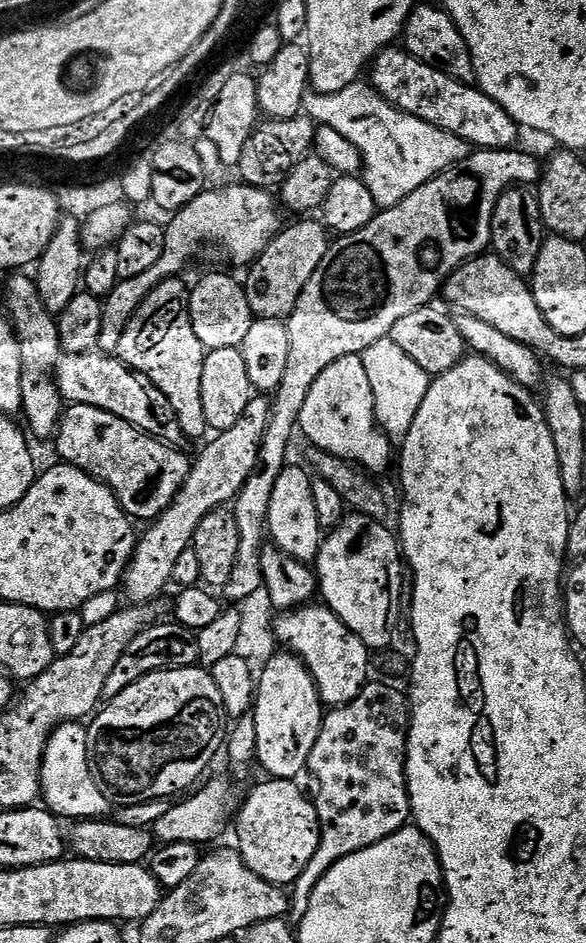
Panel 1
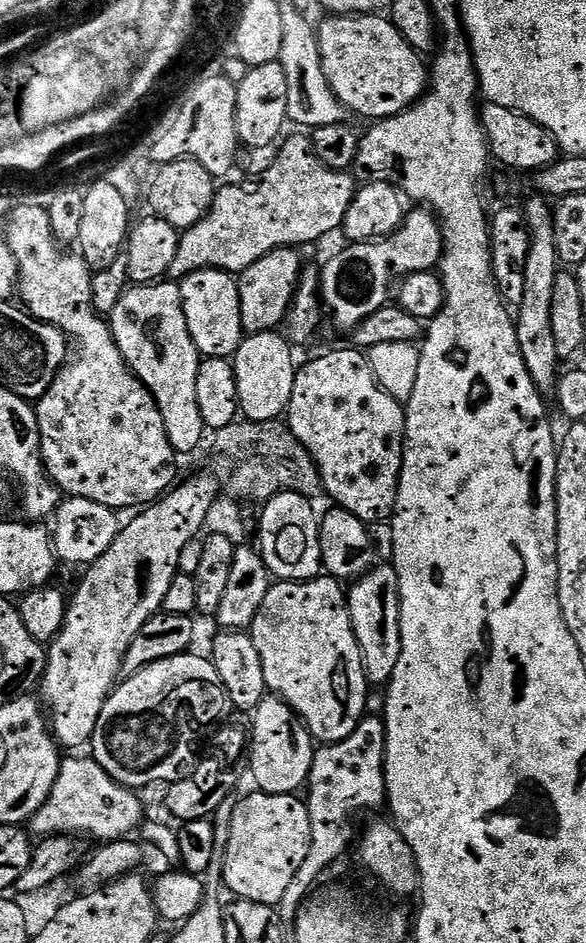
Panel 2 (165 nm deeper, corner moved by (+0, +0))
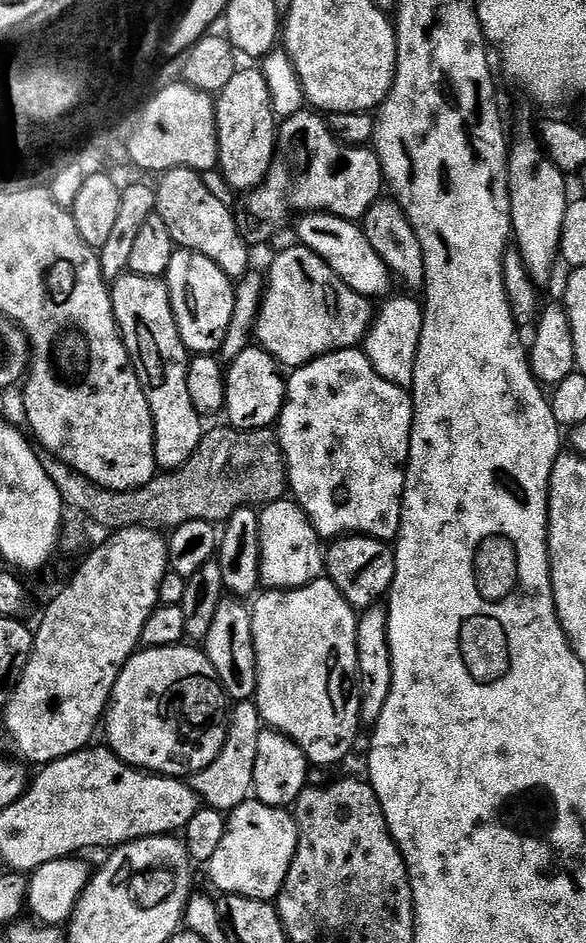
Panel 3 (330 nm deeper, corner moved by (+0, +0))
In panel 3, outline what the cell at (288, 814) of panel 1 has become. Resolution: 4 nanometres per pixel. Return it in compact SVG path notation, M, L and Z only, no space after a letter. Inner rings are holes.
M249 798L227 817L222 842L218 850L214 850L214 858L206 862L208 876L217 893L275 901L297 846L298 832L293 813Z

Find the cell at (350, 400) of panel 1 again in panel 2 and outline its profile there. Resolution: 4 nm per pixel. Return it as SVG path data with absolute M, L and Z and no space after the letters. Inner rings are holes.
M352 346L340 348L310 361L305 368L303 365L296 374L286 423L298 442L302 442L302 446L306 446L309 454L316 459L324 492L332 495L339 507L356 515L368 526L374 526L387 516L389 519L395 513L400 494L400 475L404 469L406 408L376 381L372 363L363 351Z

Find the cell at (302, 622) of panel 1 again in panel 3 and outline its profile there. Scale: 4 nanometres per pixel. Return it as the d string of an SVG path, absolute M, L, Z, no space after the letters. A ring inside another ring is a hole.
M328 578L312 580L301 588L268 590L263 594L265 596L257 595L250 604L256 655L254 703L260 711L261 721L271 731L280 732L294 741L303 750L309 765L336 764L351 750L358 729L358 704L354 699L354 681L358 676L358 612Z

